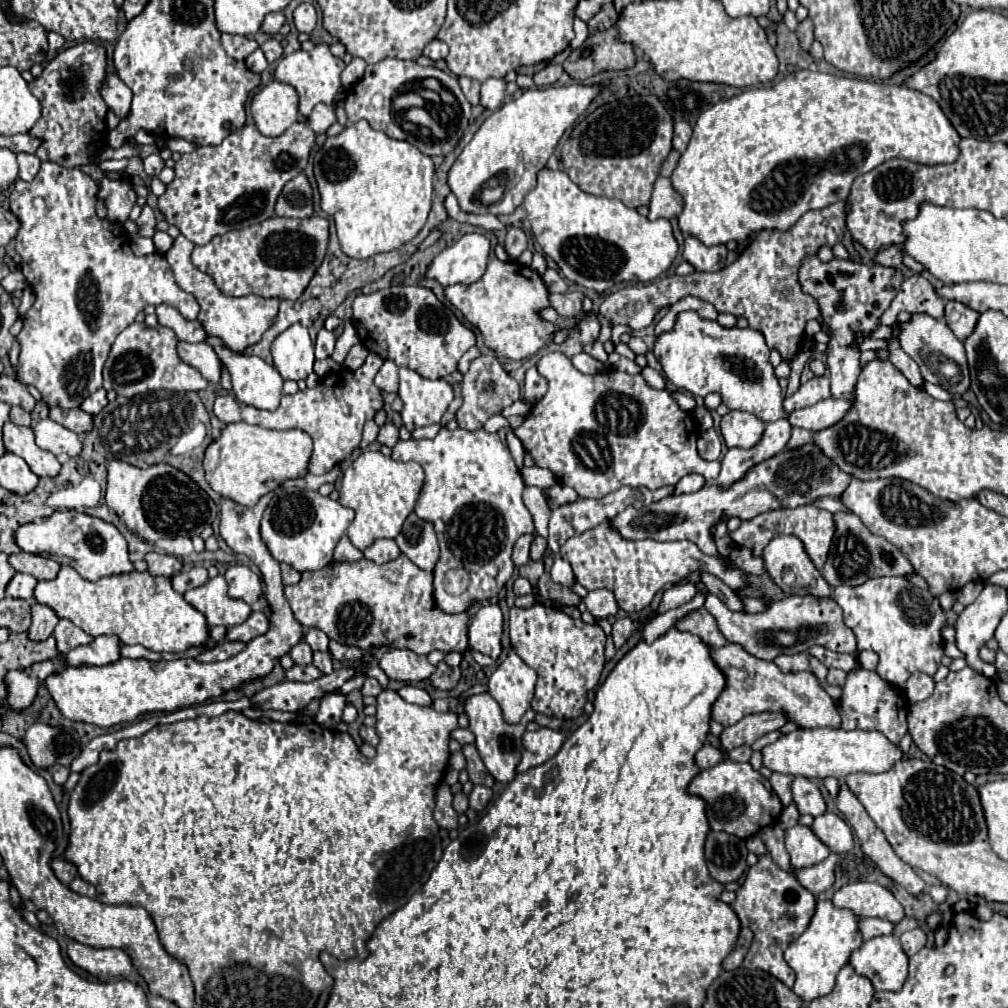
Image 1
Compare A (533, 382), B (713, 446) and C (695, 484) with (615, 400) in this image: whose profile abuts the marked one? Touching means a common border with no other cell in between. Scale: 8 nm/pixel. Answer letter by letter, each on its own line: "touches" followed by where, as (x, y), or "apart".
A: touches (546, 382)
B: touches (699, 454)
C: touches (693, 473)

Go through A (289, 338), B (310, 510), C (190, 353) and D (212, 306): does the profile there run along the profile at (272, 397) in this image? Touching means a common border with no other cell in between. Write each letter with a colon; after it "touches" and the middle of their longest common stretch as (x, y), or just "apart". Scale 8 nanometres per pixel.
A: touches (278, 372)
B: apart
C: touches (215, 352)
D: touches (225, 346)

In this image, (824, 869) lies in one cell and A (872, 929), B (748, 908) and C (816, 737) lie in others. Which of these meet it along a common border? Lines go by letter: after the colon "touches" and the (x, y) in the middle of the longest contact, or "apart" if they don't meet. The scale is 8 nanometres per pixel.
A: apart
B: touches (803, 885)
C: apart

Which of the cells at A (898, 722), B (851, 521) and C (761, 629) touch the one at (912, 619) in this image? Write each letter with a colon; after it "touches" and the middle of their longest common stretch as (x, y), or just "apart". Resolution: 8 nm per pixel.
A: touches (885, 680)
B: touches (870, 579)
C: touches (845, 622)

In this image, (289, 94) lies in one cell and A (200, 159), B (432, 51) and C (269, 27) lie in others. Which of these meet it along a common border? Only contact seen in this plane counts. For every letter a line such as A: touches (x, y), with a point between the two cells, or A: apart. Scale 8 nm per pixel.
A: touches (274, 135)
B: apart
C: apart

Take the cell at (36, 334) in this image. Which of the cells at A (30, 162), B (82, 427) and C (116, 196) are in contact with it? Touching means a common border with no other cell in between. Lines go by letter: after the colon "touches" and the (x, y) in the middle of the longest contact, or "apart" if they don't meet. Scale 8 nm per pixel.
A: touches (34, 177)
B: touches (64, 407)
C: touches (114, 222)

